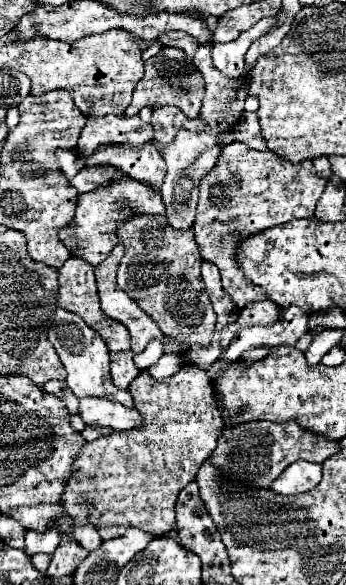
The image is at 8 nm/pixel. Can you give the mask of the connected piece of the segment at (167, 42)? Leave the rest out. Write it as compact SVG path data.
M164 31L158 35L156 39L158 43L162 43L164 47L178 47L178 49L184 49L186 55L194 57L194 51L196 51L196 39L184 31Z

